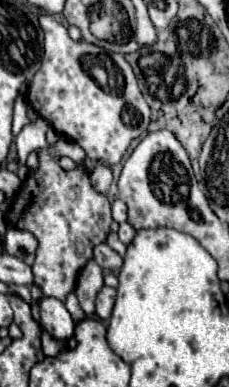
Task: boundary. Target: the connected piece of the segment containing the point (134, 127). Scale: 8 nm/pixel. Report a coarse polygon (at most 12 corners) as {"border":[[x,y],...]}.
{"border":[[40,16],[28,104],[90,160],[150,122],[122,54]]}

